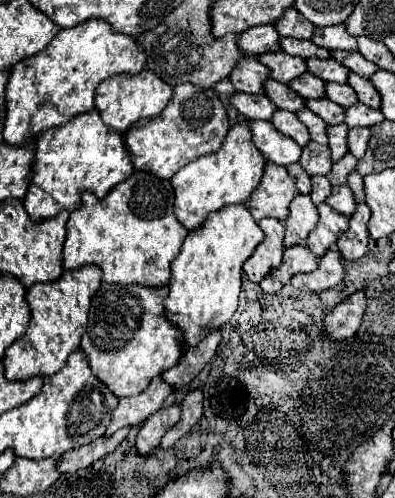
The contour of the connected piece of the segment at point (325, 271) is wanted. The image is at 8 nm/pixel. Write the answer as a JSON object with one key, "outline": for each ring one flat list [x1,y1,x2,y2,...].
{"outline":[[328,250,324,256,318,258,318,268,308,274,296,274,290,284,300,290,322,292,326,288,334,288,344,278,344,266,340,260,338,250]]}

